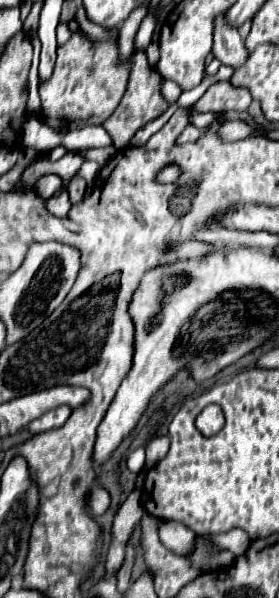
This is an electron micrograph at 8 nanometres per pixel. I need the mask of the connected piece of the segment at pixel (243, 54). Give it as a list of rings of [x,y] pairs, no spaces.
[[[218,16],[218,20],[216,20],[212,52],[222,64],[232,66],[232,68],[242,66],[248,58],[248,52],[244,48],[244,42],[242,42],[238,30],[230,28],[230,24],[226,24],[226,16]]]

